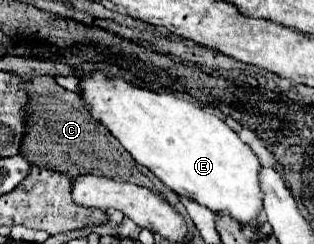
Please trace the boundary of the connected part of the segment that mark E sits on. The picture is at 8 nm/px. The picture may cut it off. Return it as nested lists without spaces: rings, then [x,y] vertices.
[[[101,72],[81,78],[81,96],[91,108],[93,116],[101,120],[119,138],[125,150],[129,150],[129,154],[141,166],[149,168],[175,194],[189,198],[209,208],[215,214],[229,214],[241,226],[247,226],[253,222],[253,218],[259,218],[263,210],[263,190],[261,190],[261,168],[263,166],[257,154],[221,118],[217,118],[215,114],[191,102],[179,100],[171,94],[155,94],[151,90],[133,86],[125,82],[123,78],[107,78]]]

